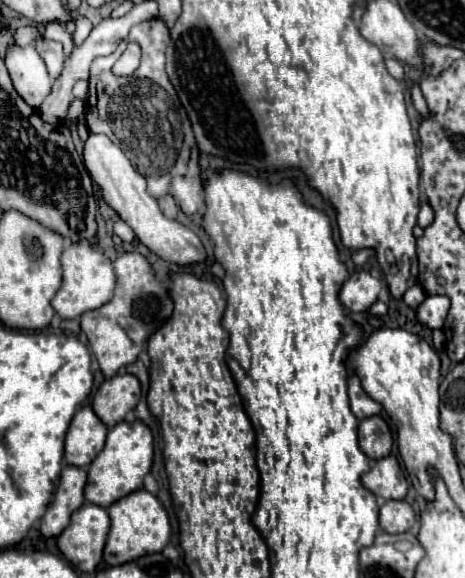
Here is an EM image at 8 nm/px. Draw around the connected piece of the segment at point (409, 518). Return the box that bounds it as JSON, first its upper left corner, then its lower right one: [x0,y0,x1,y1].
[379,500,417,534]

